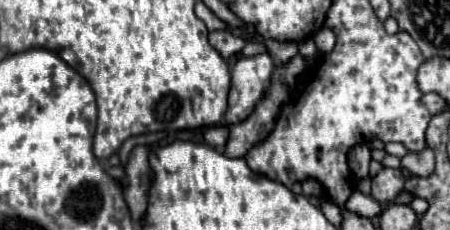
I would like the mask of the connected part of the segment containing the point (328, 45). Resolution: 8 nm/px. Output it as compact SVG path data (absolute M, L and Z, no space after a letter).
M323 27L315 35L315 43L319 47L319 57L325 55L325 53L331 53L331 49L335 47L335 33L329 27Z

